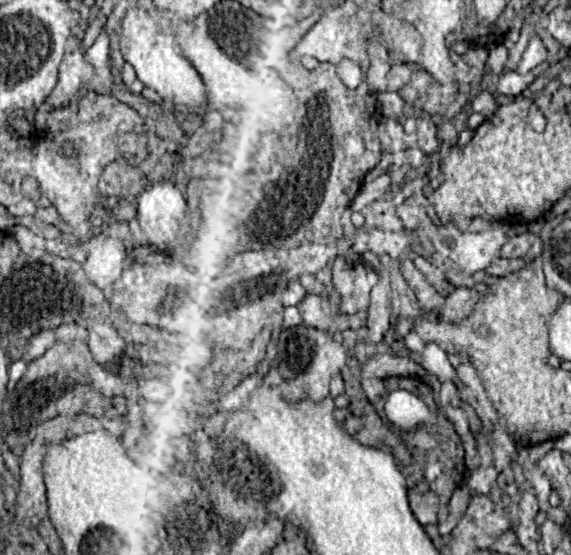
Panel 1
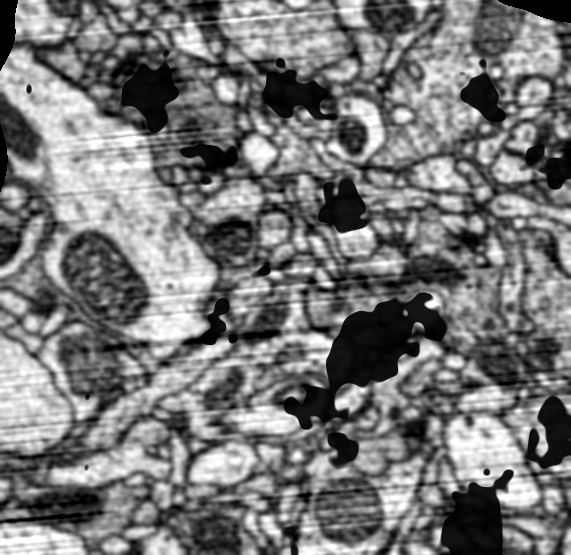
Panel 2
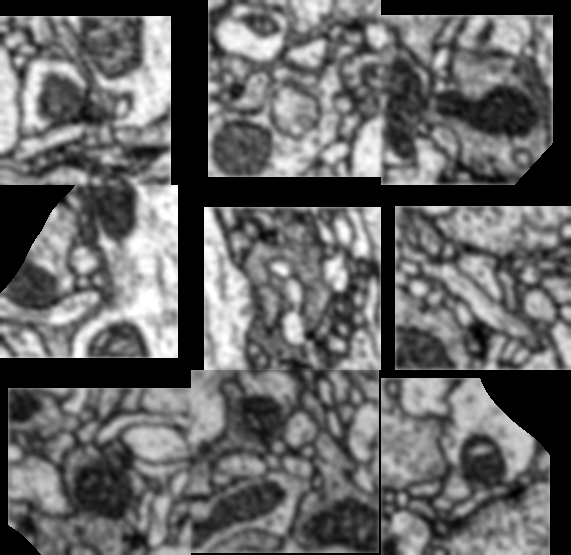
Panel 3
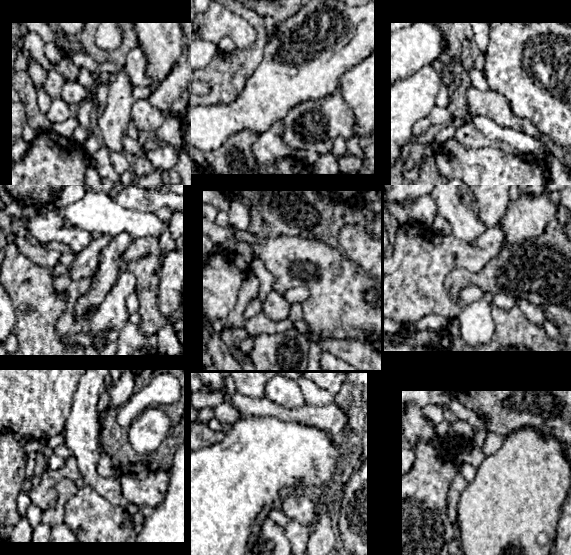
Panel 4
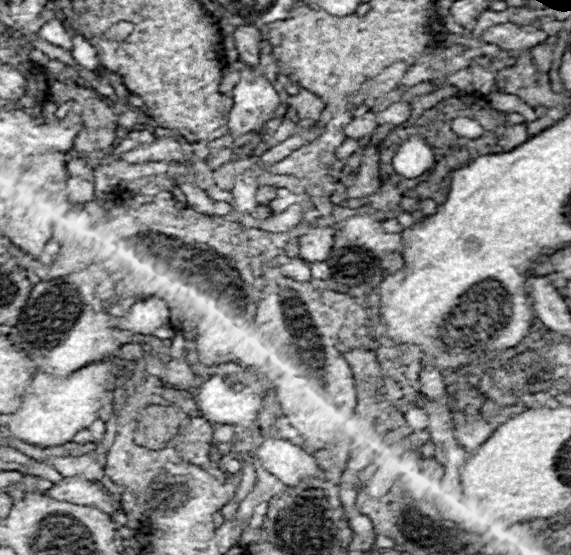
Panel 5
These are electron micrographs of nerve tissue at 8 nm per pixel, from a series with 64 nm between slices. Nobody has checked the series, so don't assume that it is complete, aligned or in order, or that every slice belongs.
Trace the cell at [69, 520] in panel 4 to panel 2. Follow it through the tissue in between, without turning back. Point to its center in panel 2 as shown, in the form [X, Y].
[97, 38]

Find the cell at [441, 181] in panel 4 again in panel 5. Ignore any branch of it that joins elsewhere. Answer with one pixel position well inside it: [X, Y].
[185, 401]

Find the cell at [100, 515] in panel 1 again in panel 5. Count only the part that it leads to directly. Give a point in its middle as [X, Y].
[538, 466]

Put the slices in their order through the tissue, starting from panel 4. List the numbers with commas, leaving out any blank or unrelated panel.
4, 1, 5, 3, 2

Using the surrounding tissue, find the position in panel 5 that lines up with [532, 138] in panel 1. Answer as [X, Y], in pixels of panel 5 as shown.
[138, 34]

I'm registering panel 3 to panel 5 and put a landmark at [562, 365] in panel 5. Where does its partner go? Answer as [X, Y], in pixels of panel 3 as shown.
[23, 345]

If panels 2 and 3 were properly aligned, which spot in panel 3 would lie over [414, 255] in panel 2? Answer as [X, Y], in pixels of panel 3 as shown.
[417, 329]

